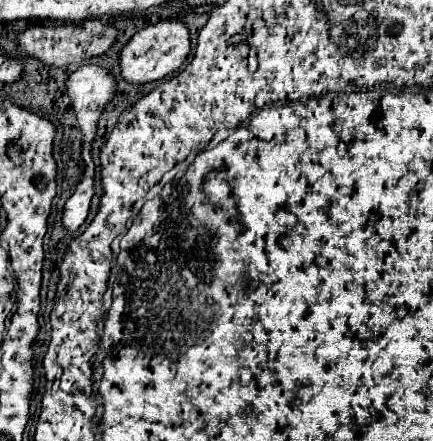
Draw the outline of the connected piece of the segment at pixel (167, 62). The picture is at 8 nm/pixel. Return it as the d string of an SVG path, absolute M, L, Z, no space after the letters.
M164 20L136 32L120 54L122 76L132 84L148 84L176 72L190 54L190 30L182 22Z

